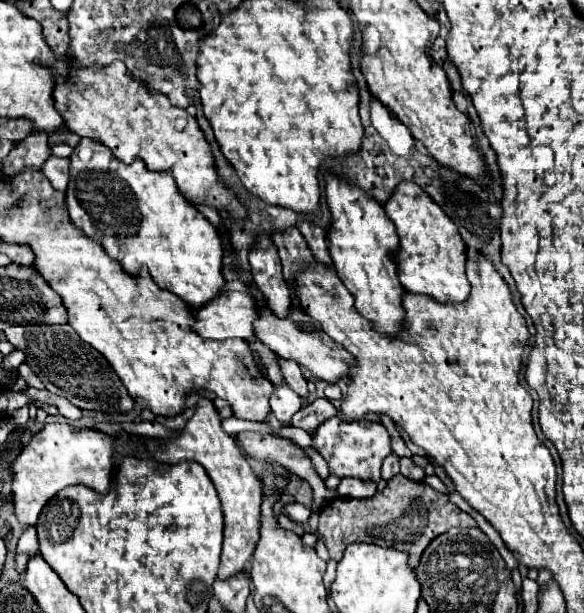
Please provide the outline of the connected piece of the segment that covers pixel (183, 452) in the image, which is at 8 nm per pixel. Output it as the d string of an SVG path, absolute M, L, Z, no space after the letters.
M201 398L197 402L195 416L187 422L187 426L181 430L181 434L173 440L165 442L165 450L159 446L153 450L153 458L159 462L183 462L193 460L199 462L209 478L213 480L217 494L223 504L223 516L225 516L225 532L223 532L223 554L221 554L221 566L219 566L219 580L229 580L237 576L245 566L249 564L255 544L259 540L259 524L261 524L261 482L253 474L249 462L241 454L235 440L223 432L221 418L217 416L211 400Z

